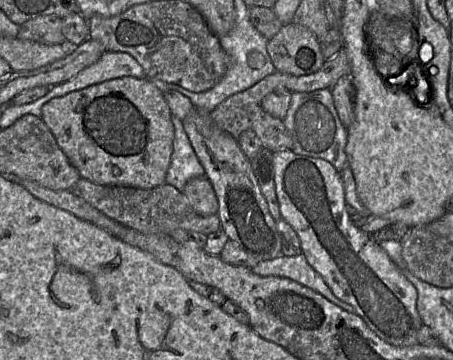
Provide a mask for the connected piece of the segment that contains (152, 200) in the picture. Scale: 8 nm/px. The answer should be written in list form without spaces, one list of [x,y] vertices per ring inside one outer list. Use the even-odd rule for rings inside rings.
[[[80,178],[70,191],[109,218],[141,233],[170,235],[176,229],[185,229],[209,235],[221,229],[218,214],[201,215],[197,213],[181,191],[166,183],[154,188],[143,189],[129,186],[99,185]]]

